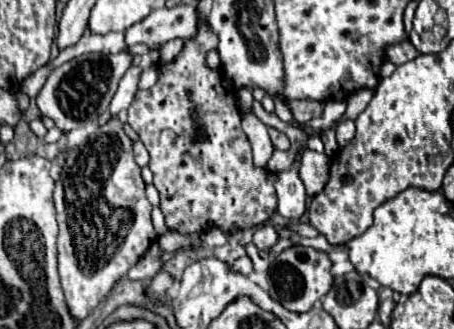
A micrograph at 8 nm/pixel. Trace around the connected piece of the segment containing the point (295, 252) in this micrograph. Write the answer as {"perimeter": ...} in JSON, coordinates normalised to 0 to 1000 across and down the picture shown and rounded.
{"perimeter":[[[665,745],[634,751],[604,787],[604,799],[590,818],[590,842],[595,842],[590,891],[612,921],[621,921],[630,939],[670,951],[727,884],[727,872],[736,860],[727,818],[731,818],[731,787],[722,781],[722,769],[700,763],[692,751],[665,751]]]}

